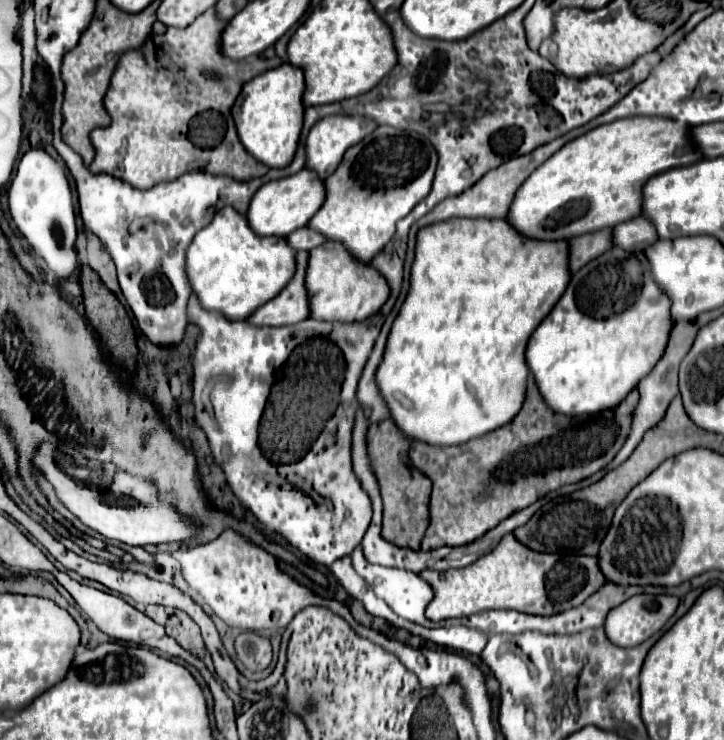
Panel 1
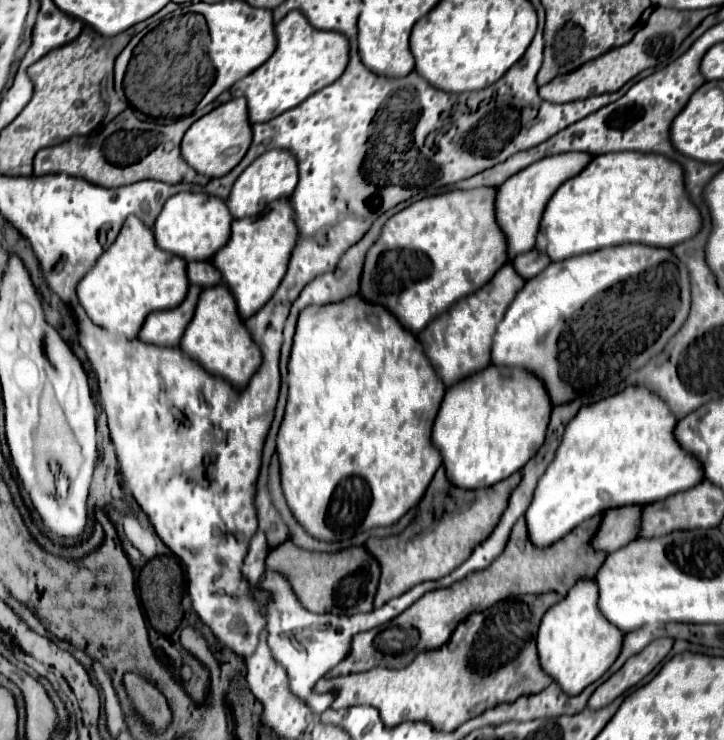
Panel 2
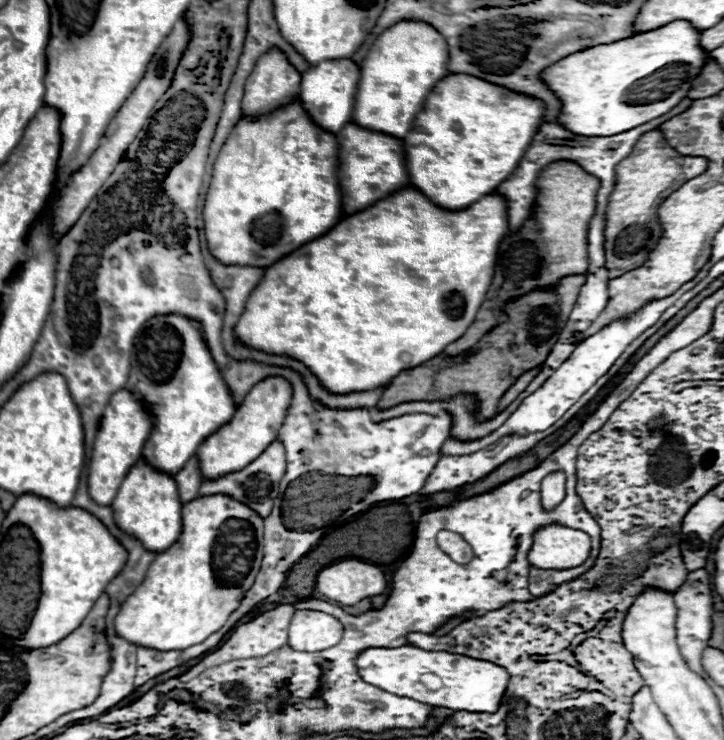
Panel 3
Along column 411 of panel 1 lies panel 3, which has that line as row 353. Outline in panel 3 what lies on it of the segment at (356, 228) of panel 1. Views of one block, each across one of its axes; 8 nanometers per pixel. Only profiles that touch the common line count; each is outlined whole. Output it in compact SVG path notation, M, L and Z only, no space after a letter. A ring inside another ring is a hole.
M166 314L166 316L154 316L154 318L146 320L146 324L138 330L138 334L134 338L126 388L130 392L134 392L146 404L146 408L150 412L150 420L152 420L152 432L142 450L142 458L148 464L152 464L158 470L164 470L168 474L176 474L180 468L184 468L184 464L190 460L190 456L196 454L198 446L214 430L218 430L222 424L226 424L236 412L232 392L228 390L210 350L206 346L202 324L190 316Z

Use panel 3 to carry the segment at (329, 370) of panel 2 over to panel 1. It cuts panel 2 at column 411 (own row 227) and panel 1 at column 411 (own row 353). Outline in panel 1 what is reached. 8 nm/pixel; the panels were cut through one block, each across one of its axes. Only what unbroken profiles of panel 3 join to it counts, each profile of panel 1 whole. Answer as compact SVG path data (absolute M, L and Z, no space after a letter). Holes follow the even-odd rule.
M448 220L444 224L432 224L416 234L416 248L414 248L414 262L410 270L410 290L406 300L400 306L398 316L394 318L392 330L386 340L382 364L376 370L376 384L386 402L390 418L396 420L396 426L408 440L424 440L428 446L460 446L476 436L484 436L504 424L508 424L516 412L522 408L528 366L524 360L524 350L530 334L536 326L544 320L544 316L552 310L558 298L564 294L570 280L568 270L568 244L566 242L540 242L528 240L520 236L506 220Z

